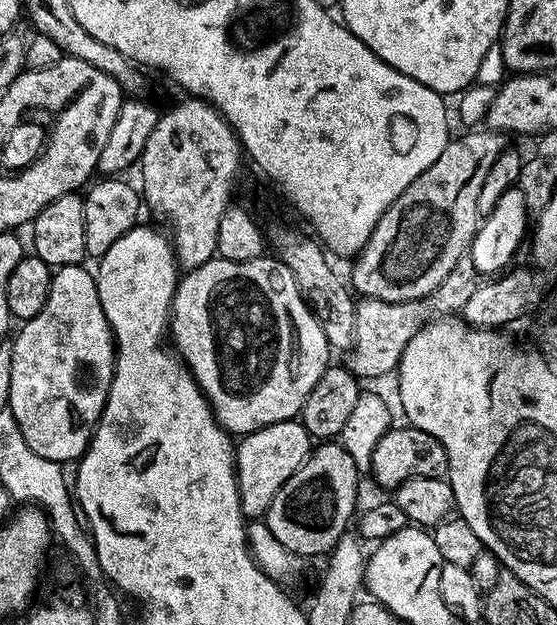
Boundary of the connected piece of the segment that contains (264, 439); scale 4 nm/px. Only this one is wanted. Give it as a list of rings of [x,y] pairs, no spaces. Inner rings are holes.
[[[298,419],[265,426],[238,441],[235,450],[235,481],[239,483],[239,505],[243,508],[244,517],[259,518],[266,513],[267,507],[277,494],[277,490],[281,490],[281,486],[285,486],[285,482],[289,482],[289,478],[293,478],[295,471],[307,461],[307,455],[310,454],[312,447],[313,438]]]

